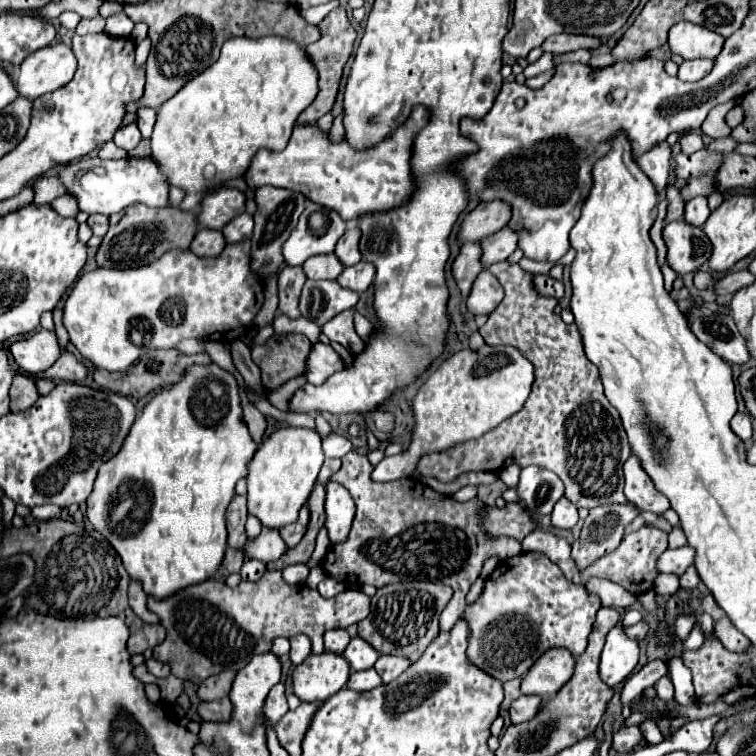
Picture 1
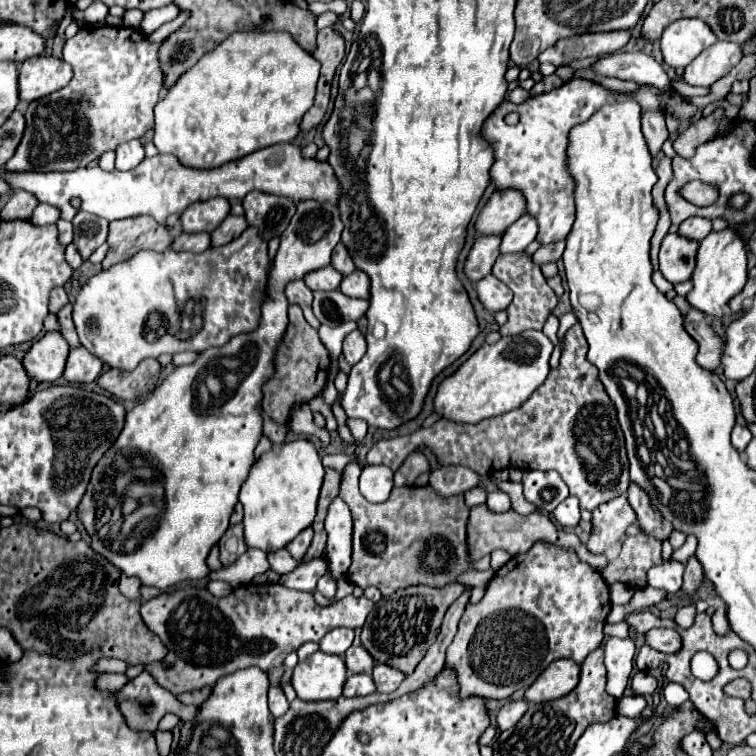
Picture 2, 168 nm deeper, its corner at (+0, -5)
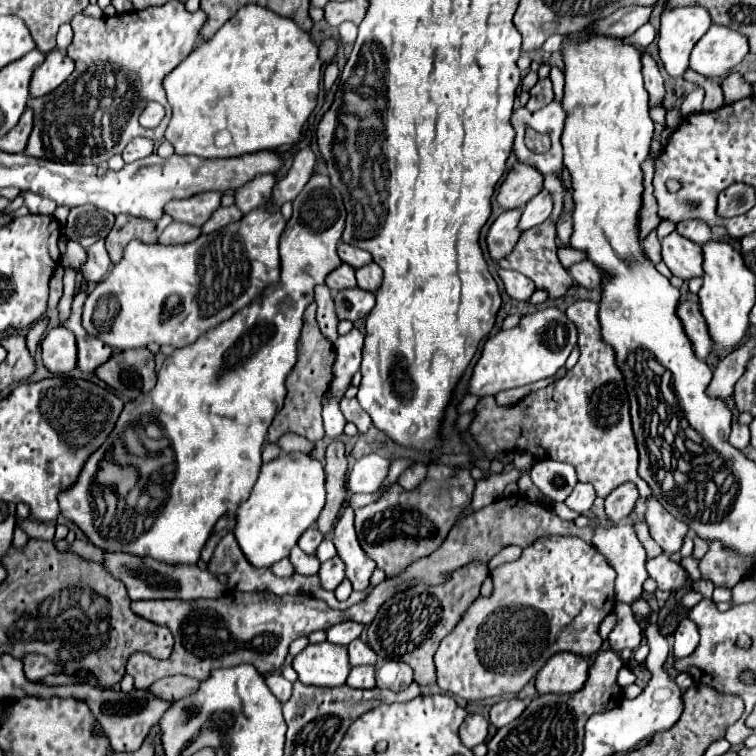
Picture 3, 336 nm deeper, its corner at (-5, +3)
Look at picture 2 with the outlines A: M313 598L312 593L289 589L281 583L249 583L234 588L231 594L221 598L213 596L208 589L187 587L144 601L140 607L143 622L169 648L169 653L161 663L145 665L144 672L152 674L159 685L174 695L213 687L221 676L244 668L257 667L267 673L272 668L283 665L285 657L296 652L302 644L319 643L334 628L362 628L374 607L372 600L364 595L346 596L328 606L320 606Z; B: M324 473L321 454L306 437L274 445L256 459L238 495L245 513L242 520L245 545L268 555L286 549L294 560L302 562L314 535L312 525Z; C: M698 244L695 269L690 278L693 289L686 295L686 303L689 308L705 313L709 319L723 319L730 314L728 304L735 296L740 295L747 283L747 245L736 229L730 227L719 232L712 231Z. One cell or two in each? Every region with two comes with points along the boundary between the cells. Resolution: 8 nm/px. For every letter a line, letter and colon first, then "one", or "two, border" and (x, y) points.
A: one
B: two, border (311, 527), (303, 529), (286, 548)
C: one

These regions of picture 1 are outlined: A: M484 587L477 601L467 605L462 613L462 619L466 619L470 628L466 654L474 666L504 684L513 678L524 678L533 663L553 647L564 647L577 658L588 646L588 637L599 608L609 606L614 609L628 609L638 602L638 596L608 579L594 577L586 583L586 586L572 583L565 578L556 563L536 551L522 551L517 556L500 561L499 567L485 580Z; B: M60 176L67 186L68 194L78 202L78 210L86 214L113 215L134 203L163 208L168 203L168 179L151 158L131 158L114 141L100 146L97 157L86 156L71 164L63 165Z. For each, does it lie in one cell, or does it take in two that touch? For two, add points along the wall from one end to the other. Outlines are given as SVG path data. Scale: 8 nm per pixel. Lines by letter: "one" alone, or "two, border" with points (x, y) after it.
A: two, border (586, 586), (585, 589), (595, 594), (602, 605)
B: two, border (98, 155), (104, 159), (127, 157)

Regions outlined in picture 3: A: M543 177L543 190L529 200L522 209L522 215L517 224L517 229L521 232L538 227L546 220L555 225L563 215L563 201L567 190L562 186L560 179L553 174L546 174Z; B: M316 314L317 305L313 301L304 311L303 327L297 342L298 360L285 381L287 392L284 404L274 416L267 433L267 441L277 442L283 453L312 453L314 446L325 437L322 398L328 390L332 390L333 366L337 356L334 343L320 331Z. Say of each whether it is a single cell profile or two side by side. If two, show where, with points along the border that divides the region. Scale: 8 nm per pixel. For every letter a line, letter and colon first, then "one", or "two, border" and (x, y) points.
A: two, border (543, 189), (548, 191), (552, 199), (552, 209), (547, 217), (549, 219)
B: two, border (277, 441), (282, 434), (287, 431), (293, 431), (303, 435), (315, 444)

